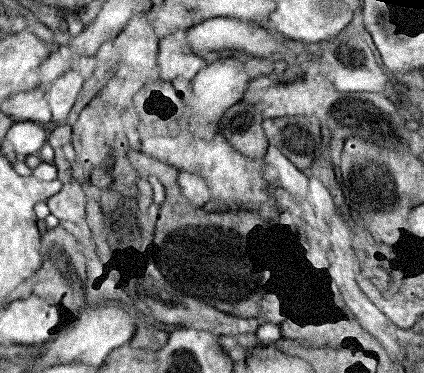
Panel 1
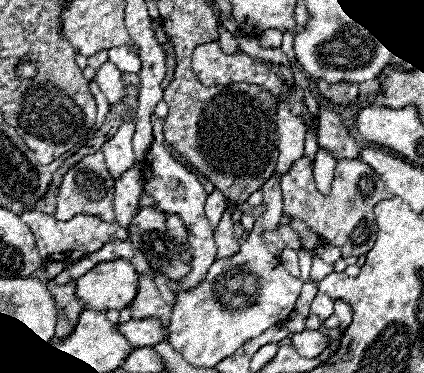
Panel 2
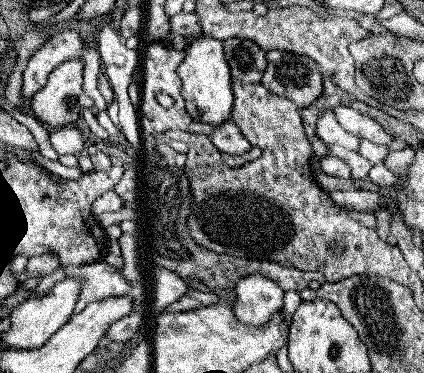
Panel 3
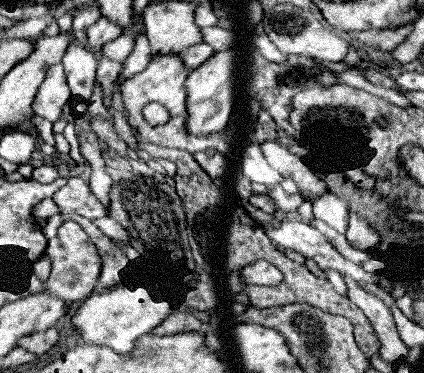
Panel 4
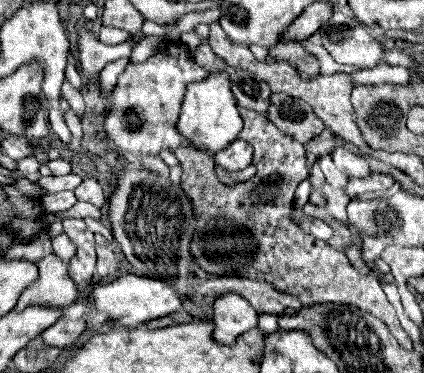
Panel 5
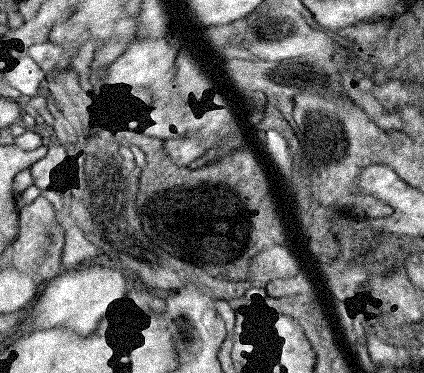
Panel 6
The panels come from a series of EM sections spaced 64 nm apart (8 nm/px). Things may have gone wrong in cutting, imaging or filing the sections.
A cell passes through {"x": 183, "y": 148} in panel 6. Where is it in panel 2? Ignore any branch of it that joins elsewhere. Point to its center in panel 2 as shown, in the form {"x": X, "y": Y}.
{"x": 215, "y": 204}

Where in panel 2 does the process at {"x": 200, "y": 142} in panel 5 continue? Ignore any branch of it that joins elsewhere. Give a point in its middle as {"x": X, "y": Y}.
{"x": 109, "y": 284}

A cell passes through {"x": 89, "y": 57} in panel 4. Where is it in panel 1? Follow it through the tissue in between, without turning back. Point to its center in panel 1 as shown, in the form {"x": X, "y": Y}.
{"x": 85, "y": 66}

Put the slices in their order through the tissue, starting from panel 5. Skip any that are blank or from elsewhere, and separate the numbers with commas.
5, 3, 4, 6, 1, 2

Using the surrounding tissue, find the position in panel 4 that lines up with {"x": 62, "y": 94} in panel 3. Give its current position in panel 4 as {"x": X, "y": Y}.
{"x": 12, "y": 105}

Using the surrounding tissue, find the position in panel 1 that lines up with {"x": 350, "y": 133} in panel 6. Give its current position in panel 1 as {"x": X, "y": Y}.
{"x": 395, "y": 172}

